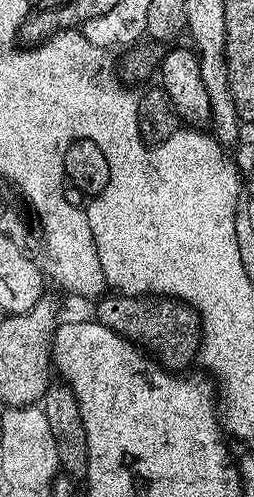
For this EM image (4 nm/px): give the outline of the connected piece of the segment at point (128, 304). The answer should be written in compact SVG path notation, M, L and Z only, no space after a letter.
M106 295L96 302L96 321L103 327L115 331L120 337L126 337L134 345L140 347L152 357L166 373L184 374L189 364L198 360L201 351L201 327L192 309L169 299L154 299L152 296L127 297L122 295Z

